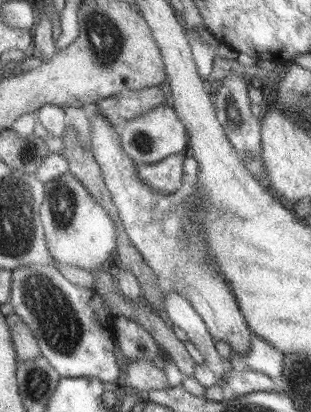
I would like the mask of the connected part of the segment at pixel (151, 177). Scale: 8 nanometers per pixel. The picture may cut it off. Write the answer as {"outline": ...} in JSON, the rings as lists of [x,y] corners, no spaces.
{"outline":[[[179,153],[154,164],[136,165],[139,176],[147,185],[153,186],[159,193],[175,193],[181,185],[185,185],[181,180],[185,158],[185,154]]]}

